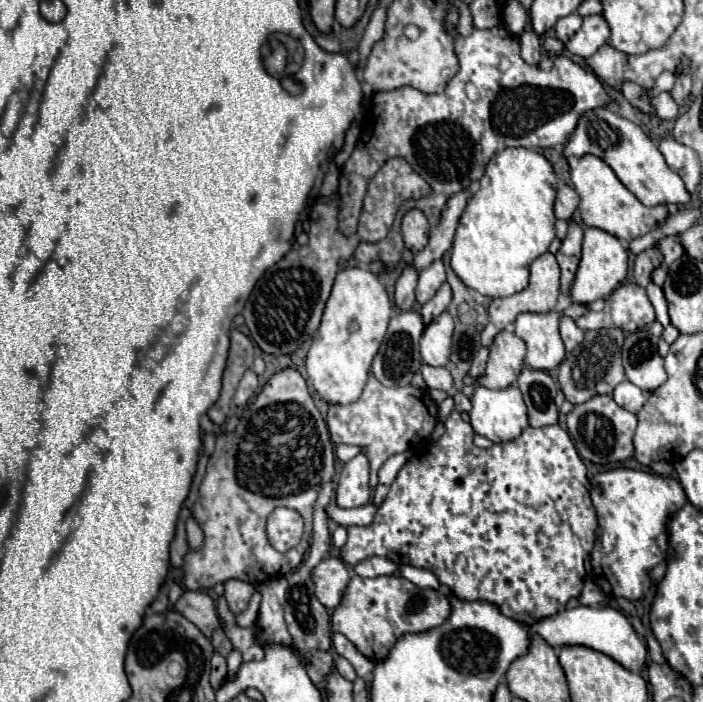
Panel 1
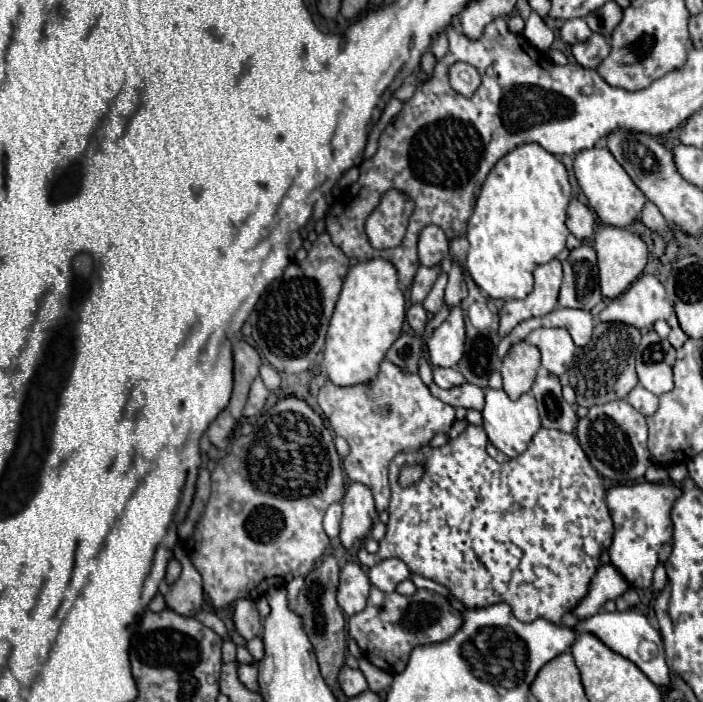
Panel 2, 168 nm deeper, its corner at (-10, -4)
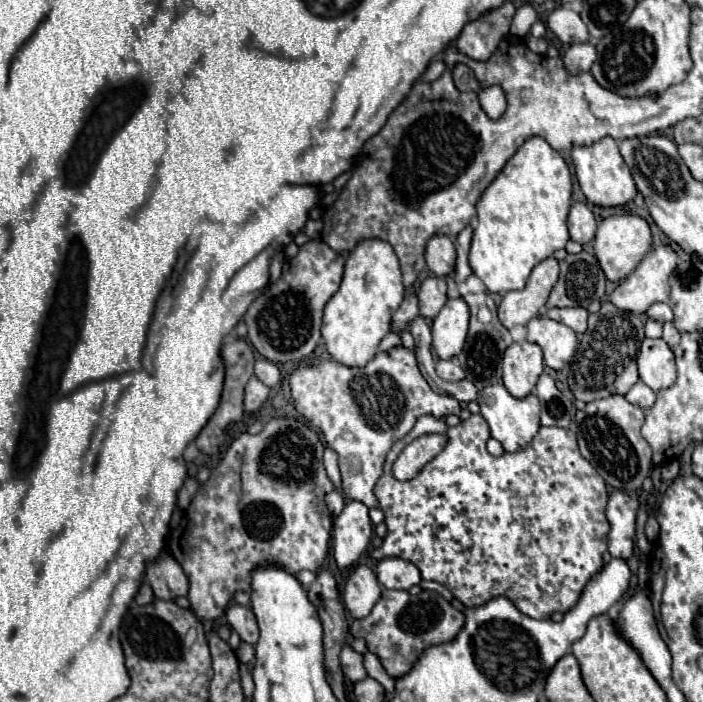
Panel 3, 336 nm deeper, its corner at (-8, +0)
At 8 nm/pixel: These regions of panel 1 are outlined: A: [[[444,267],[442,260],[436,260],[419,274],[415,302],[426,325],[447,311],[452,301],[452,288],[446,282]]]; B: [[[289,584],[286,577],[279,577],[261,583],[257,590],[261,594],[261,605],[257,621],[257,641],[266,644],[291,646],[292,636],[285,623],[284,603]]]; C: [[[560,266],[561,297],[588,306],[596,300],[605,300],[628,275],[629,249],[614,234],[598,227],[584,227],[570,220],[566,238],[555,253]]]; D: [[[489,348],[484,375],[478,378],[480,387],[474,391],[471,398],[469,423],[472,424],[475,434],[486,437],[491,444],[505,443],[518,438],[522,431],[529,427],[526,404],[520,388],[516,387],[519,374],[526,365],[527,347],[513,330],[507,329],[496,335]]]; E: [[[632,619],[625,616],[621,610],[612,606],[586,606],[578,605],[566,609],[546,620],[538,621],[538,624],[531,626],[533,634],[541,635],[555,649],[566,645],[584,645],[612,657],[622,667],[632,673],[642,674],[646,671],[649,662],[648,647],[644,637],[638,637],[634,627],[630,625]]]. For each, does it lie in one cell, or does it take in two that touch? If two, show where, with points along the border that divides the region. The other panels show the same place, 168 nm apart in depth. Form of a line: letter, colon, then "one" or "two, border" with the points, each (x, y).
A: two, border (445, 282), (433, 295), (419, 307)
B: one
C: two, border (584, 227), (581, 256), (569, 289), (569, 298)
D: two, border (515, 384), (498, 389), (480, 385)
E: one

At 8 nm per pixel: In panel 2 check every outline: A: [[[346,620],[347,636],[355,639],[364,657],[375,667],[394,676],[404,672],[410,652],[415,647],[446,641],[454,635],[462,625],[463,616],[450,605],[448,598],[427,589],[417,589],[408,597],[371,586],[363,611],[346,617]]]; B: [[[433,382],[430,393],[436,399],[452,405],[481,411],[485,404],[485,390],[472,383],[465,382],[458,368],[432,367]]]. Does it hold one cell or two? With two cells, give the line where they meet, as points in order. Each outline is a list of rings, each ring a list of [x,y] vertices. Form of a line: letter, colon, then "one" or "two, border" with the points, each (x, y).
A: one
B: two, border (433, 382), (442, 388), (451, 388), (464, 383)

